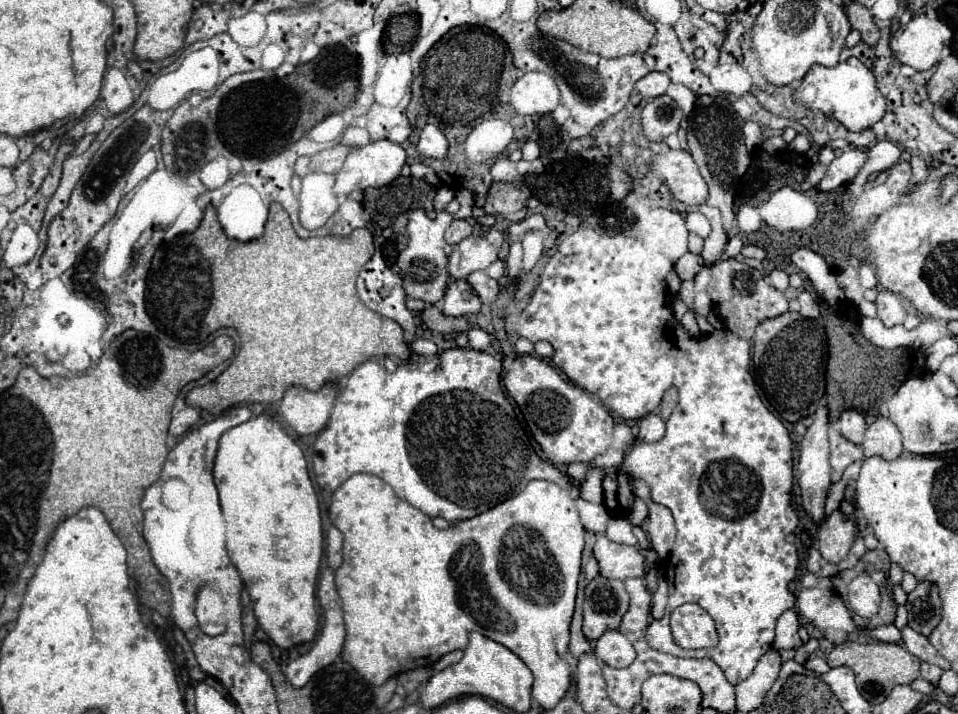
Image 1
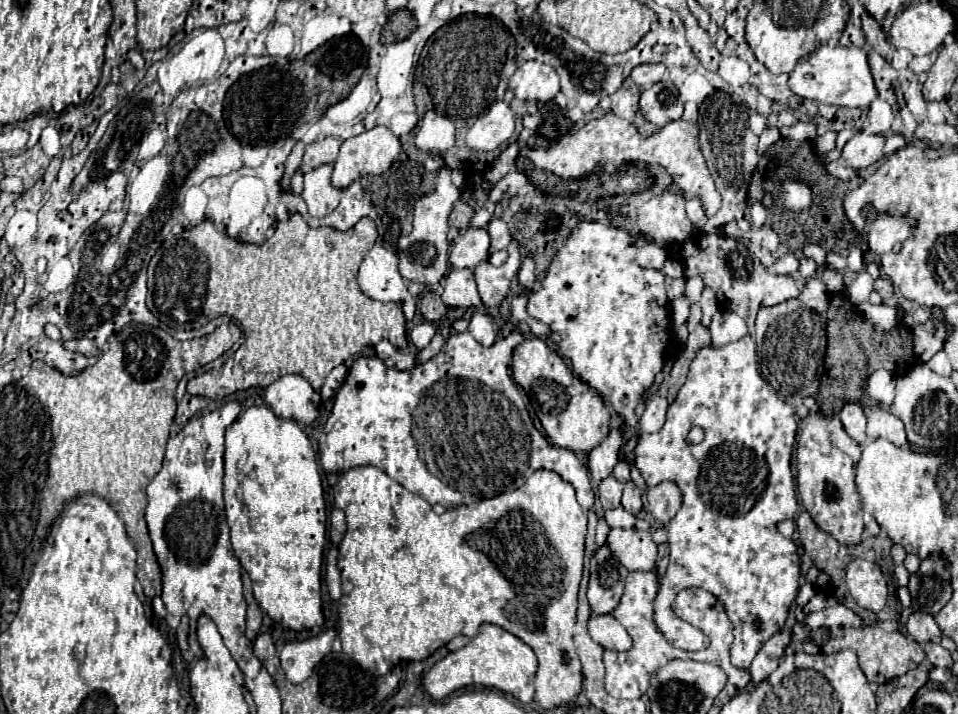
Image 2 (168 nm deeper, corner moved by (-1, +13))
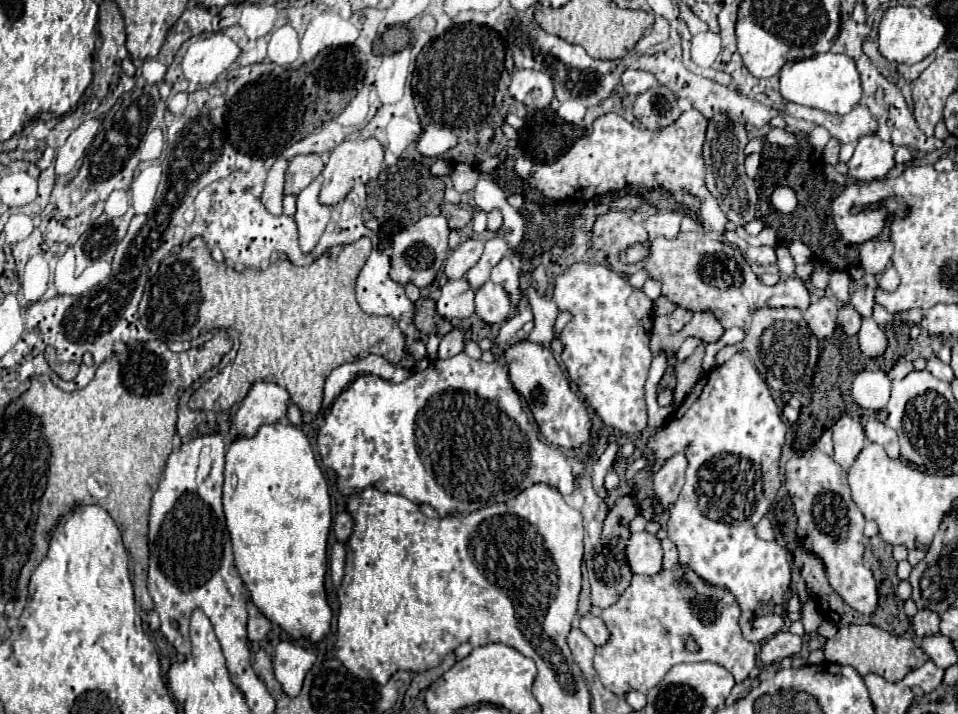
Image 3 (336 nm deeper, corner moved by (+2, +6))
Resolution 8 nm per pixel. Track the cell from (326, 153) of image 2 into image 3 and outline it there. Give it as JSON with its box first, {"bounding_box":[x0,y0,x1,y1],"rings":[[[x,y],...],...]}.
{"bounding_box":[284,154,324,194],"rings":[[[306,154],[306,156],[294,156],[286,170],[286,182],[284,182],[284,194],[298,194],[304,190],[324,168],[324,160],[318,154]]]}

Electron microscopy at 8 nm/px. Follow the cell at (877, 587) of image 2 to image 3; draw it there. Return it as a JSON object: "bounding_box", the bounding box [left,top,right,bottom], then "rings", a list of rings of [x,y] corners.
{"bounding_box":[784,446,878,614],"rings":[[[812,446],[804,456],[792,456],[784,468],[784,486],[792,498],[796,514],[796,534],[804,550],[818,556],[834,592],[860,614],[872,614],[878,602],[876,580],[862,564],[864,516],[850,498],[846,470],[832,456]]]}

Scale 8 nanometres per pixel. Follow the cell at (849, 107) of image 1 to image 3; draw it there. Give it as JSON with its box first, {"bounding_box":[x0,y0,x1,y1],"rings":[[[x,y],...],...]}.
{"bounding_box":[780,54,862,114],"rings":[[[816,54],[812,58],[788,62],[780,68],[780,92],[788,102],[818,108],[830,114],[848,114],[862,98],[862,86],[858,70],[846,54]]]}

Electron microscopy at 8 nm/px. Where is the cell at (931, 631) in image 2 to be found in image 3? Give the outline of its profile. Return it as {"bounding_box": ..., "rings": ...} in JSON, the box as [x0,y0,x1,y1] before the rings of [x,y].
{"bounding_box":[912,610,940,638],"rings":[[[920,610],[912,618],[912,628],[914,628],[918,638],[924,638],[928,634],[938,634],[940,632],[938,624],[940,624],[940,616],[936,612],[932,612],[932,610]]]}

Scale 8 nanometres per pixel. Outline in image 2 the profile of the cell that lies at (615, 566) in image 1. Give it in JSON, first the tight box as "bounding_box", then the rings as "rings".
{"bounding_box":[607,529,657,571],"rings":[[[611,529],[607,543],[613,555],[629,571],[653,571],[657,559],[657,545],[649,531],[639,529]]]}

